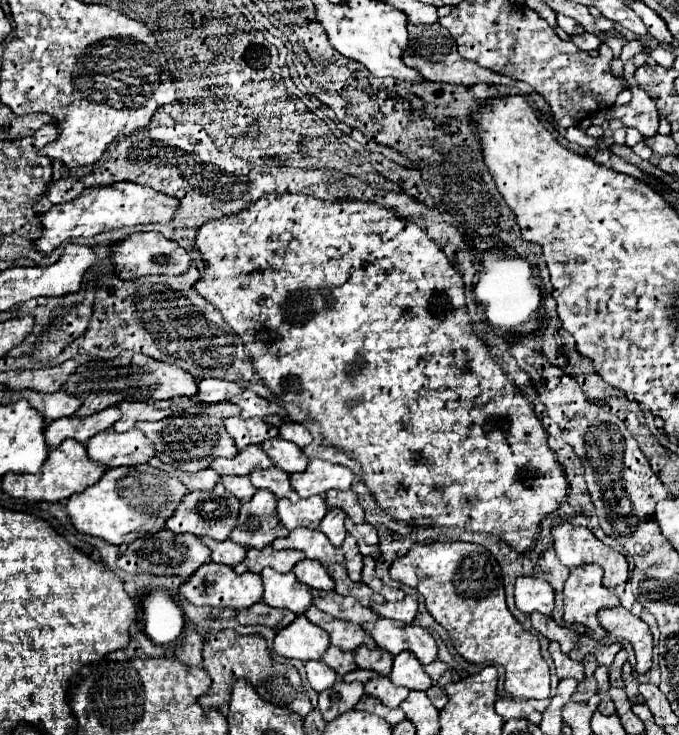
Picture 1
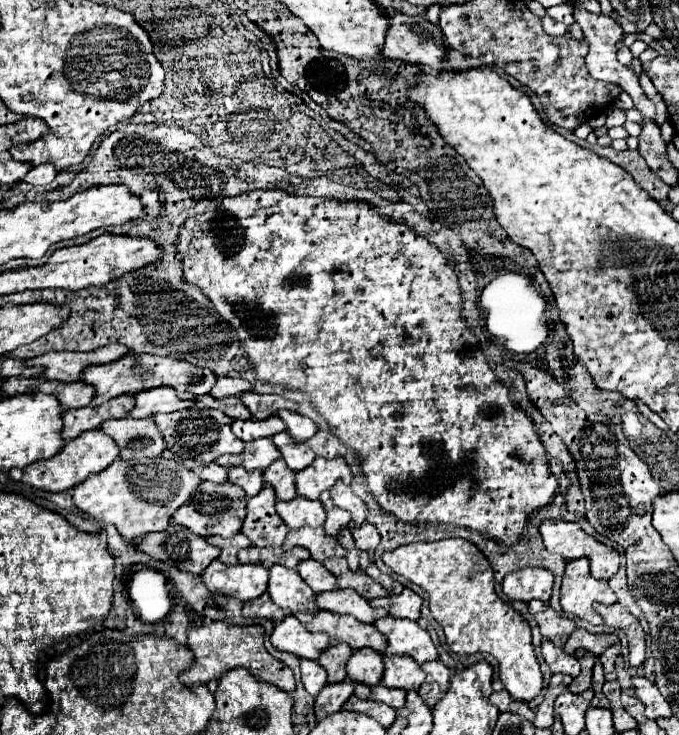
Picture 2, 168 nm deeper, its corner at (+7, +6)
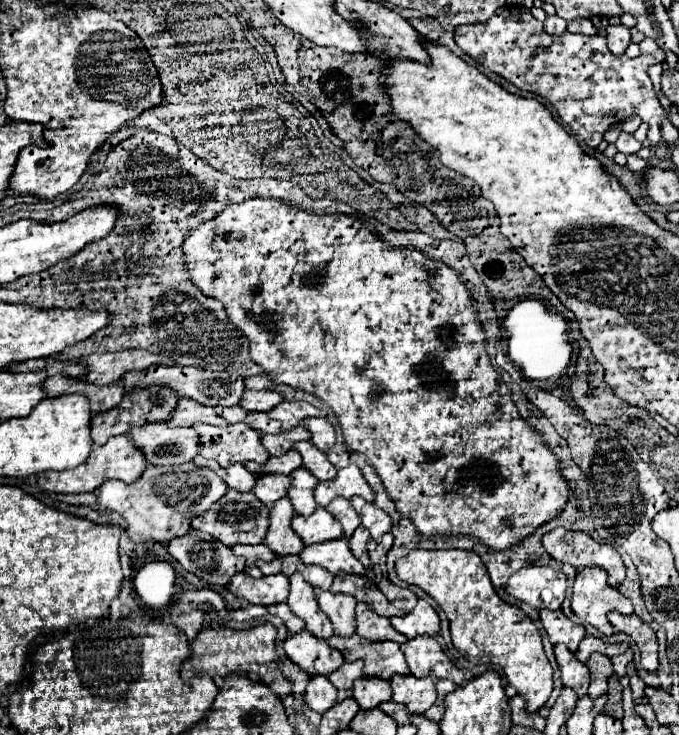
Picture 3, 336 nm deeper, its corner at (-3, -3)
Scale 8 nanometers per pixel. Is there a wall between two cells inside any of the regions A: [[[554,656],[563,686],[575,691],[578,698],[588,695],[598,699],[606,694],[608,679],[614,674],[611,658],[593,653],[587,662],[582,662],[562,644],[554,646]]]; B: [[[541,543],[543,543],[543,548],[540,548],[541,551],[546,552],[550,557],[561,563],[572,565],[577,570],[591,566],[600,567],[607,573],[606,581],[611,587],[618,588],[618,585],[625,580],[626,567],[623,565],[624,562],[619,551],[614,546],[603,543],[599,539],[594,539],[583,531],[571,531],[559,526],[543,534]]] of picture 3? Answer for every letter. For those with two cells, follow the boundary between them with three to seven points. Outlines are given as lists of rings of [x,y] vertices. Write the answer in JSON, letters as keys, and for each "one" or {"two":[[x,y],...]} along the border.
{"A":{"two":[[586,662],[589,673],[588,694]]},"B":"one"}

